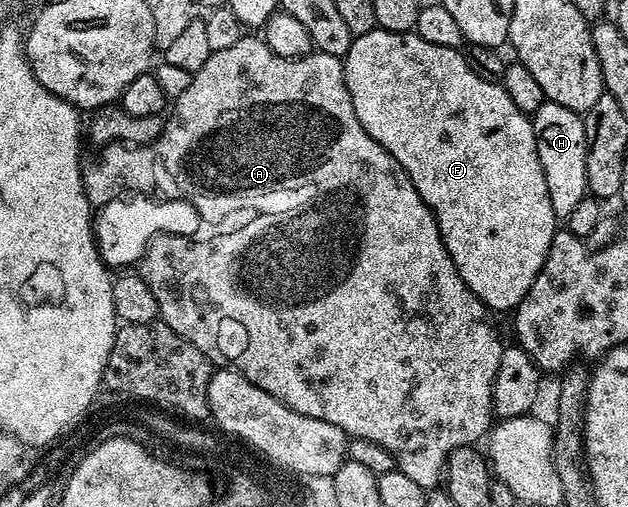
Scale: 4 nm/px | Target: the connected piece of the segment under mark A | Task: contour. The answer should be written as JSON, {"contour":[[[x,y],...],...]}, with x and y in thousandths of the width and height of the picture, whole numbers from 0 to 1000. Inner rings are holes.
{"contour":[[[395,67],[390,79],[376,79],[371,87],[360,89],[358,95],[346,93],[338,110],[328,114],[328,130],[322,130],[314,142],[304,144],[306,160],[290,178],[287,187],[279,191],[277,203],[272,207],[261,239],[261,256],[244,284],[220,284],[215,288],[207,284],[169,284],[158,294],[159,310],[142,331],[139,325],[134,339],[134,367],[140,373],[140,400],[146,404],[148,412],[158,414],[186,389],[217,381],[242,383],[247,381],[247,371],[256,379],[253,385],[260,393],[295,394],[306,400],[309,412],[320,426],[315,454],[311,454],[306,465],[266,462],[245,465],[236,479],[232,503],[220,521],[220,540],[239,564],[245,588],[252,588],[253,629],[268,639],[271,651],[277,651],[290,667],[296,667],[309,682],[315,682],[315,690],[322,690],[322,698],[328,698],[333,710],[349,714],[350,708],[357,708],[355,716],[358,720],[368,722],[374,732],[387,738],[393,750],[404,753],[404,761],[424,769],[424,777],[443,785],[443,793],[449,793],[462,809],[468,809],[475,817],[487,817],[494,824],[506,824],[513,832],[525,832],[532,840],[543,844],[556,862],[570,868],[588,868],[602,880],[608,880],[629,899],[631,921],[635,931],[646,935],[646,943],[659,943],[659,951],[666,951],[666,959],[672,959],[678,966],[689,964],[707,945],[707,919],[713,911],[717,893],[725,884],[742,884],[769,870],[774,854],[785,842],[783,763],[787,761],[787,746],[793,738],[793,714],[799,692],[796,663],[790,657],[788,635],[783,633],[787,629],[785,617],[755,582],[748,572],[748,564],[742,564],[742,556],[736,556],[736,548],[729,540],[729,533],[723,525],[723,517],[701,467],[694,426],[682,412],[678,398],[666,383],[659,359],[653,359],[646,335],[640,335],[635,320],[600,276],[589,272],[589,264],[583,264],[576,241],[570,241],[570,225],[564,225],[564,201],[557,201],[557,178],[551,170],[546,116],[540,110],[527,110],[518,103],[502,99],[490,110],[482,110],[478,118],[443,114],[443,107],[436,107],[436,99],[430,99],[430,91],[420,85],[419,77],[408,73],[406,79],[401,71],[406,69]]]}

